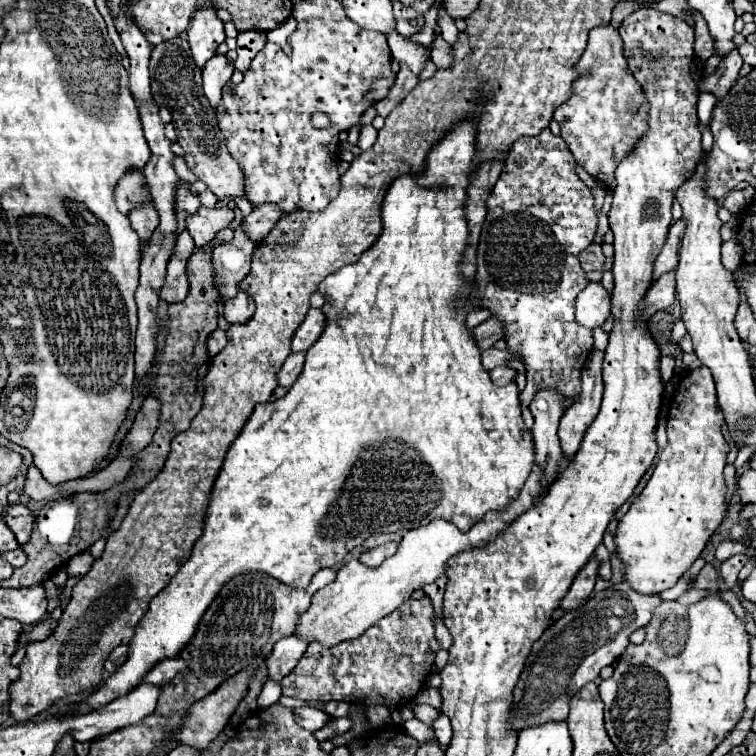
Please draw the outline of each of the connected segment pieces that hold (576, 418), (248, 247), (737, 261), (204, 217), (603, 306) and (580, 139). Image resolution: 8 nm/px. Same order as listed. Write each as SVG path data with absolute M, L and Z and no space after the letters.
M592 350L590 360L582 372L582 392L580 400L564 412L558 428L558 438L564 456L574 456L580 448L580 442L594 422L600 402L602 402L602 352Z
M238 224L234 228L234 242L214 248L216 280L218 290L224 298L232 298L234 294L238 294L238 284L250 272L252 252L256 246L258 244L246 236L242 224Z
M732 238L722 244L722 264L730 272L734 272L742 264L742 248L738 246L738 238Z
M200 208L200 212L196 212L196 216L190 216L186 220L188 232L194 238L196 246L206 246L208 242L214 240L214 236L228 228L232 222L232 210L230 208Z
M600 282L588 286L576 298L576 320L586 328L598 328L610 316L610 294Z
M610 24L590 32L586 52L576 64L576 70L580 72L580 78L574 82L574 92L568 102L556 108L554 120L560 124L560 136L576 162L604 188L614 190L616 166L636 148L640 136L648 130L648 100L642 86L628 72L620 34Z

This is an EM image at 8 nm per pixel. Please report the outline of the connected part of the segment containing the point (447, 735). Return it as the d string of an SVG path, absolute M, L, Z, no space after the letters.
M440 714L440 716L434 720L432 728L434 728L434 734L436 734L438 742L440 742L440 744L446 748L446 746L448 746L448 742L450 742L450 738L452 738L452 726L450 726L448 716Z

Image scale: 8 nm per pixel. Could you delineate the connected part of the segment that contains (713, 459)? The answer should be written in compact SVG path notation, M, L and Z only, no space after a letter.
M698 368L688 372L686 378L680 380L680 386L674 394L674 402L670 406L668 416L668 446L660 452L652 478L648 480L642 494L634 500L630 510L618 522L616 528L616 556L624 562L624 580L638 594L660 594L672 588L682 574L694 564L694 560L702 554L710 536L716 532L720 522L726 516L726 482L724 482L724 466L726 456L730 452L728 442L724 440L720 426L724 424L722 410L716 400L716 388L713 376L708 368Z

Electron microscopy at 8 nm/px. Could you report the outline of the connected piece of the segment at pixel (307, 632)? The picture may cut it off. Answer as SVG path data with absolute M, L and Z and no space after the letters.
M534 464L530 478L526 480L520 496L512 500L510 508L502 512L488 512L486 518L476 526L472 526L468 532L460 532L454 524L448 524L444 520L432 520L426 526L406 532L396 554L386 558L378 568L368 568L358 560L342 564L340 570L336 572L334 582L330 582L312 596L312 604L306 612L300 614L294 634L300 636L304 642L320 642L324 648L332 648L340 642L362 636L380 618L388 616L400 604L404 604L416 588L422 588L424 584L430 584L440 574L444 574L444 564L448 562L450 556L458 554L460 550L470 550L488 544L490 538L498 536L498 532L502 532L514 518L518 518L532 506L532 502L538 498L538 492L540 492L540 468L538 464Z

